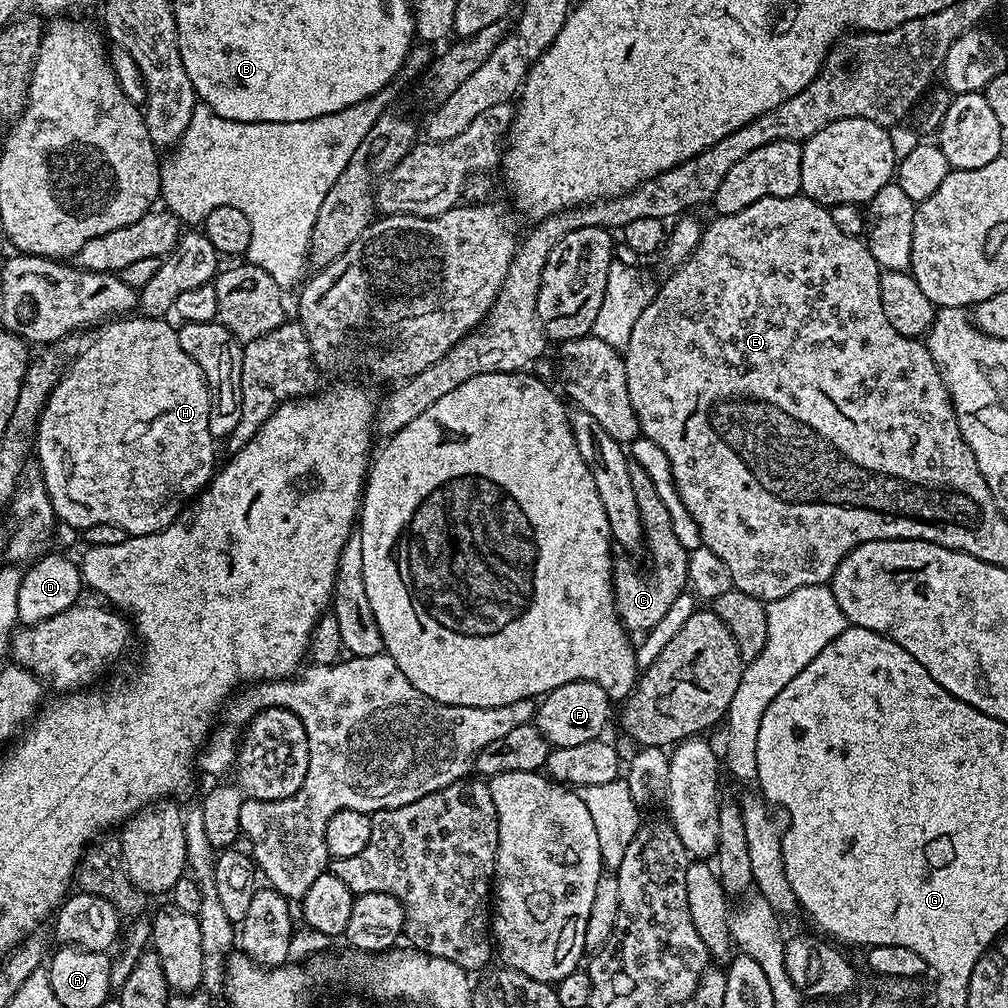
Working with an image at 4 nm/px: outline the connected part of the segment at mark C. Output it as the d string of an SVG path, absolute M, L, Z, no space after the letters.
M634 462L629 463L628 469L630 482L634 485L634 498L638 498L638 514L642 514L644 542L646 553L652 559L652 573L643 576L638 569L632 568L630 561L617 559L612 569L612 595L616 597L616 613L625 629L632 634L645 634L662 621L671 603L689 587L689 552L682 542L678 542L670 514L666 506L662 506L662 497L654 487L654 482L650 482L650 474L646 474L646 470Z

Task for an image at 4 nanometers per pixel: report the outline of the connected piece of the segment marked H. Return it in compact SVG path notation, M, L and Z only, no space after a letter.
M132 318L113 319L107 325L109 328L88 349L85 347L69 363L58 386L54 388L50 398L44 404L40 421L36 427L34 456L39 463L40 472L44 476L44 485L48 491L52 508L56 511L56 519L61 525L69 524L72 528L83 530L90 526L105 524L106 526L118 526L128 536L145 536L166 530L166 526L170 526L180 517L189 501L199 496L207 488L209 480L214 475L214 469L217 467L217 441L210 434L212 403L208 393L208 384L204 381L204 375L198 362L194 362L194 358L190 358L190 354L186 354L186 350L182 350L182 342L178 342L177 329L171 328L167 324L169 321L164 318L128 319Z

